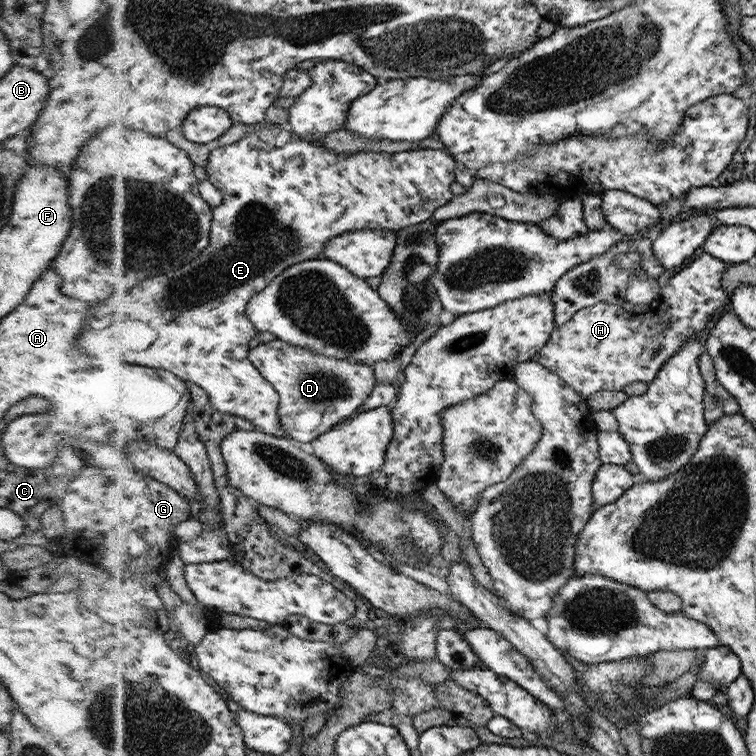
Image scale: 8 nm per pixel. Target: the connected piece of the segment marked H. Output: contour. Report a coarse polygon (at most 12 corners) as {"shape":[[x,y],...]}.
{"shape":[[728,262],[577,310],[531,358],[584,398],[652,382],[729,308]]}

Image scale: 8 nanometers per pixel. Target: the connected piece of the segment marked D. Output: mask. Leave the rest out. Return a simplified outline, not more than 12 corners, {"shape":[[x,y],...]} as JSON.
{"shape":[[278,338],[250,357],[281,394],[289,436],[313,443],[378,384],[370,364]]}

